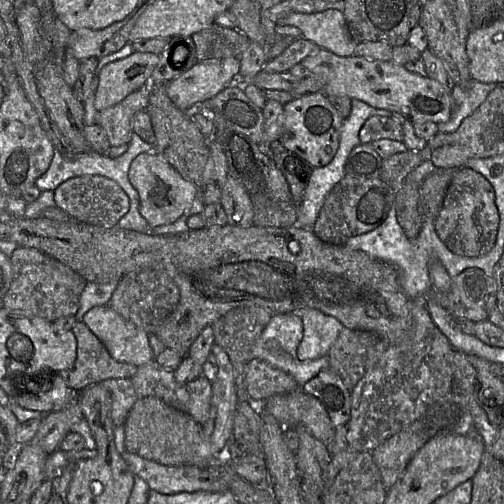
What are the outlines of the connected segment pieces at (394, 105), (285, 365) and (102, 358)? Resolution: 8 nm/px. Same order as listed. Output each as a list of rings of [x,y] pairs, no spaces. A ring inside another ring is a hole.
[[[321,48],[309,55],[302,65],[322,81],[322,92],[327,97],[349,97],[360,100],[374,108],[398,113],[413,123],[447,122],[456,110],[456,101],[452,91],[438,81],[409,72],[405,66],[391,61],[372,60],[363,57],[340,57]]]
[[[297,313],[273,314],[270,322],[253,345],[250,352],[250,360],[263,360],[271,366],[288,373],[302,388],[305,383],[315,377],[321,370],[329,367],[328,355],[312,360],[300,360],[298,358],[297,349],[302,338],[303,323],[300,315]]]
[[[81,321],[72,328],[77,340],[77,357],[71,369],[58,375],[76,393],[81,393],[92,384],[112,378],[129,378],[138,367],[115,360],[99,338]]]

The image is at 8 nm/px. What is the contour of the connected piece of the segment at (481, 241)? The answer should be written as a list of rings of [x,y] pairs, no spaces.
[[[469,167],[454,169],[442,208],[435,219],[435,229],[440,240],[456,254],[481,257],[495,246],[499,224],[495,190],[490,181]]]

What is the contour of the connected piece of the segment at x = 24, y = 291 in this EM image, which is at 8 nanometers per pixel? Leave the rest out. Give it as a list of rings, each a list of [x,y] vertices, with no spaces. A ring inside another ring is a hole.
[[[17,248],[10,257],[13,277],[10,288],[3,297],[3,307],[17,314],[30,314],[54,322],[61,317],[75,316],[80,308],[80,297],[87,281],[70,267],[52,256],[34,248]]]

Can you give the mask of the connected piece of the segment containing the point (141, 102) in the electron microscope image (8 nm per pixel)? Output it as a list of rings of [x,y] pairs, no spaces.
[[[146,84],[129,94],[120,103],[98,111],[96,125],[105,131],[111,146],[128,145],[133,135],[132,118],[141,110],[146,110],[150,85]]]

